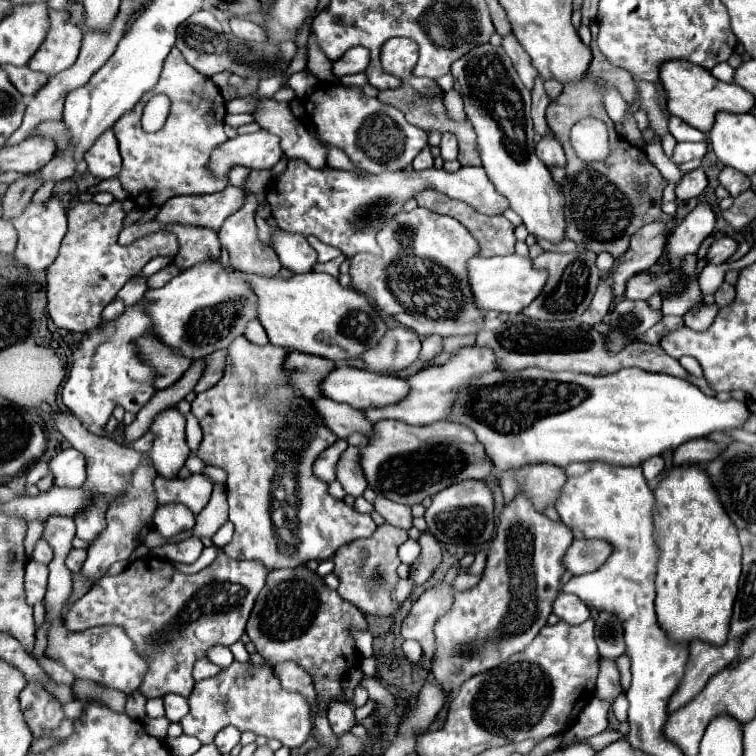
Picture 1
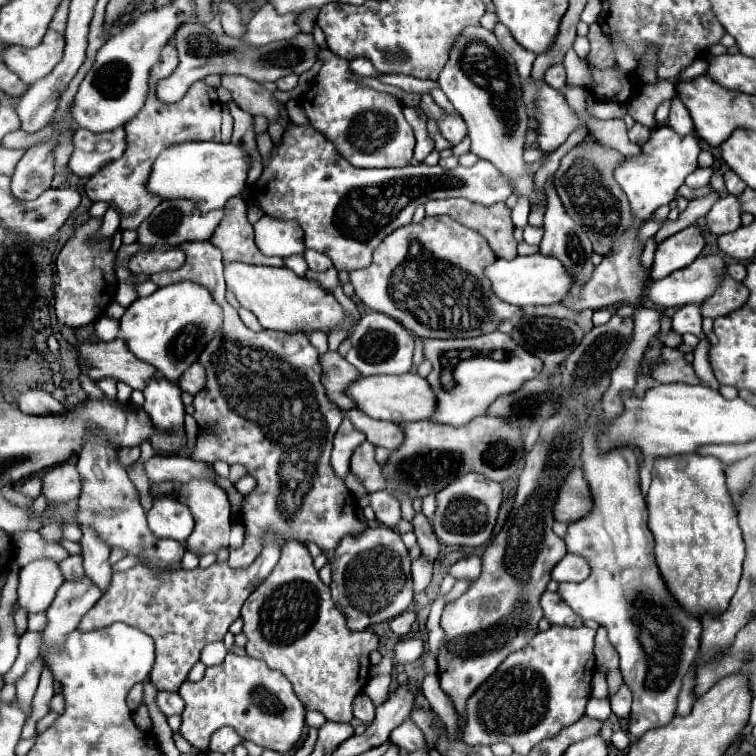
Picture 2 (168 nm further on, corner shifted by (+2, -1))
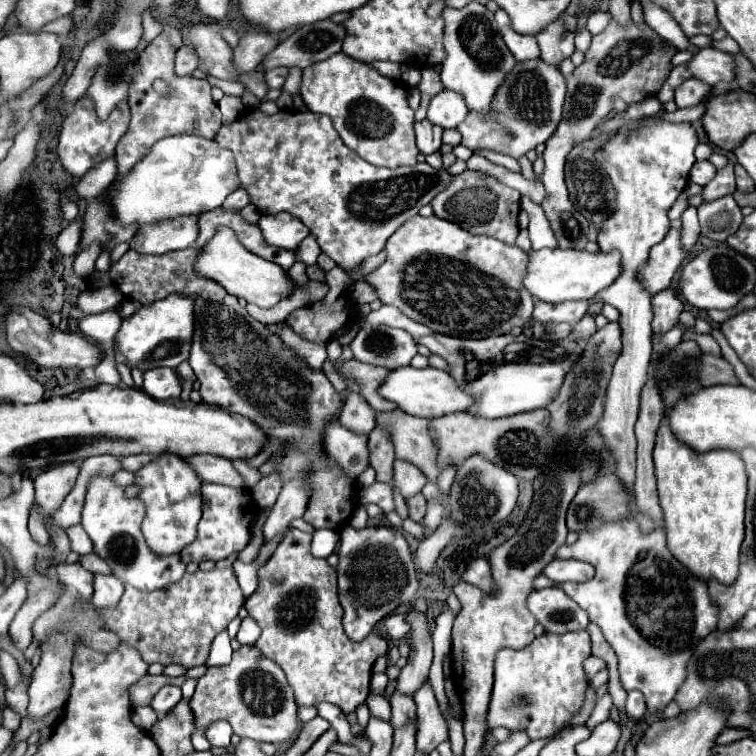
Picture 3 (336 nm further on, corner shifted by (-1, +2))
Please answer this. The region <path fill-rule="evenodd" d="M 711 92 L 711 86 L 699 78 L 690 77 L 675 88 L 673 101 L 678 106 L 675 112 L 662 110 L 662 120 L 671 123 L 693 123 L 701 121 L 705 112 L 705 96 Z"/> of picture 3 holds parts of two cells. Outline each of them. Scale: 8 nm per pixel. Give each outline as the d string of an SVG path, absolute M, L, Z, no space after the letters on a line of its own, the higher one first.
M690 77L675 88L673 101L678 109L691 109L700 102L705 101L705 96L711 92L711 86L706 82L701 82L699 78Z
M704 101L700 102L700 105L696 105L691 109L676 109L675 112L666 112L662 110L662 120L671 123L693 123L701 121L701 118L705 112Z

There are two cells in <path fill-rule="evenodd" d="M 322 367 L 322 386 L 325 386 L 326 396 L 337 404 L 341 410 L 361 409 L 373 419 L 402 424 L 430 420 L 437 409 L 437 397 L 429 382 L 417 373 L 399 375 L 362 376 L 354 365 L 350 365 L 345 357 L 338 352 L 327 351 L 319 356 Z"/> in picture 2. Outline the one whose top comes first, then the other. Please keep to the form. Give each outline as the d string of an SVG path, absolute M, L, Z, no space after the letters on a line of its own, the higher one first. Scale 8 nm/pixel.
M327 351L319 356L322 367L322 386L325 386L326 396L337 404L341 410L358 408L357 403L347 393L349 385L362 377L354 365L350 365L345 357L338 352Z
M411 372L399 375L362 376L349 385L347 393L357 403L358 409L373 419L396 424L430 420L438 402L427 379Z

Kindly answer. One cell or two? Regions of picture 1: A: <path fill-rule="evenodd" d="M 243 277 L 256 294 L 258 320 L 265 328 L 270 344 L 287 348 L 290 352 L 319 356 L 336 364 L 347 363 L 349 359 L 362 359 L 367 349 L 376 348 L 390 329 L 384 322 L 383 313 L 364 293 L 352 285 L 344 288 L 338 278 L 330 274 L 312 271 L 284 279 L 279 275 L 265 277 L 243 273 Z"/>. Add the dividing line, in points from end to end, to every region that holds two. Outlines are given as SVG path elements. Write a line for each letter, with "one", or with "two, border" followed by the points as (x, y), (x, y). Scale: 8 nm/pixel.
A: one

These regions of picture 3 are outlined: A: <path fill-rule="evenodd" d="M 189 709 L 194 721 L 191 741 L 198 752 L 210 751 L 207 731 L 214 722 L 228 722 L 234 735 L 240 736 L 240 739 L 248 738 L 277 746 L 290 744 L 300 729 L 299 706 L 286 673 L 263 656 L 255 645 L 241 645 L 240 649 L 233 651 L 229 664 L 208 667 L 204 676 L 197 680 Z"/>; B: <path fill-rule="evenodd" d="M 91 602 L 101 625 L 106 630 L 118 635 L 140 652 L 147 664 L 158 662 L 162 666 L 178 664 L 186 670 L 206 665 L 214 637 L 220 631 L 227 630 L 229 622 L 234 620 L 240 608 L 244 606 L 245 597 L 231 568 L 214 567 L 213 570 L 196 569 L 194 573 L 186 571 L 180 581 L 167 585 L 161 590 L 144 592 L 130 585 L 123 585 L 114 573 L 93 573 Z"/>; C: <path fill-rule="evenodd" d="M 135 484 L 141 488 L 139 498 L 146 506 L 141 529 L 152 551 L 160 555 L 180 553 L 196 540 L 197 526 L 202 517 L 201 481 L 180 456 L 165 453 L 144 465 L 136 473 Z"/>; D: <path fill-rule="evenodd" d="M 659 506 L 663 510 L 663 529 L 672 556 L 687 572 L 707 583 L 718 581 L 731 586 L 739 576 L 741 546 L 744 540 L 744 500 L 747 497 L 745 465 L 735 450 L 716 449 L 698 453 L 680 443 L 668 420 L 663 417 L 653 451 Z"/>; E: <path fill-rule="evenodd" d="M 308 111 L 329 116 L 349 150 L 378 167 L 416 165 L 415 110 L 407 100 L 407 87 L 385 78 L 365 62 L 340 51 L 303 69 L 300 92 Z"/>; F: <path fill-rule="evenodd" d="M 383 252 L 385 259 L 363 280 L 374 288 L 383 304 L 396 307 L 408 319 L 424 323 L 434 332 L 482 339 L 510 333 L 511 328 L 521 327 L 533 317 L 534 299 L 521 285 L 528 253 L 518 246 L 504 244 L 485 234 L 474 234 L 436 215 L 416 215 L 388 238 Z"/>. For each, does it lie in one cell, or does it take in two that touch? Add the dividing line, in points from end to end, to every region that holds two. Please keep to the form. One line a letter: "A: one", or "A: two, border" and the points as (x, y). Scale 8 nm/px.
A: one
B: two, border (125, 585), (119, 599), (113, 605), (95, 609)
C: one
D: one
E: one
F: one

